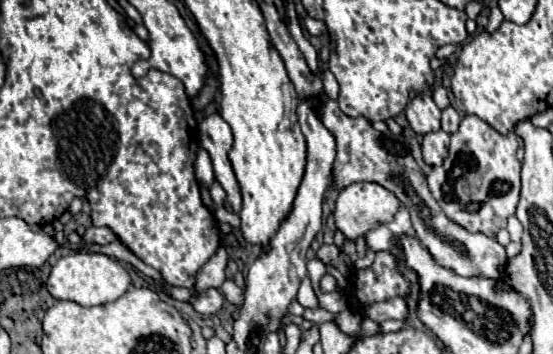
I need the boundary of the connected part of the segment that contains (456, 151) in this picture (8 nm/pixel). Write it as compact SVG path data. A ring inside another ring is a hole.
M463 117L459 129L451 135L449 157L427 175L431 195L453 223L487 237L495 237L499 229L507 227L507 219L515 215L519 203L521 163L515 157L517 147L519 141L513 131L503 137L479 117Z

